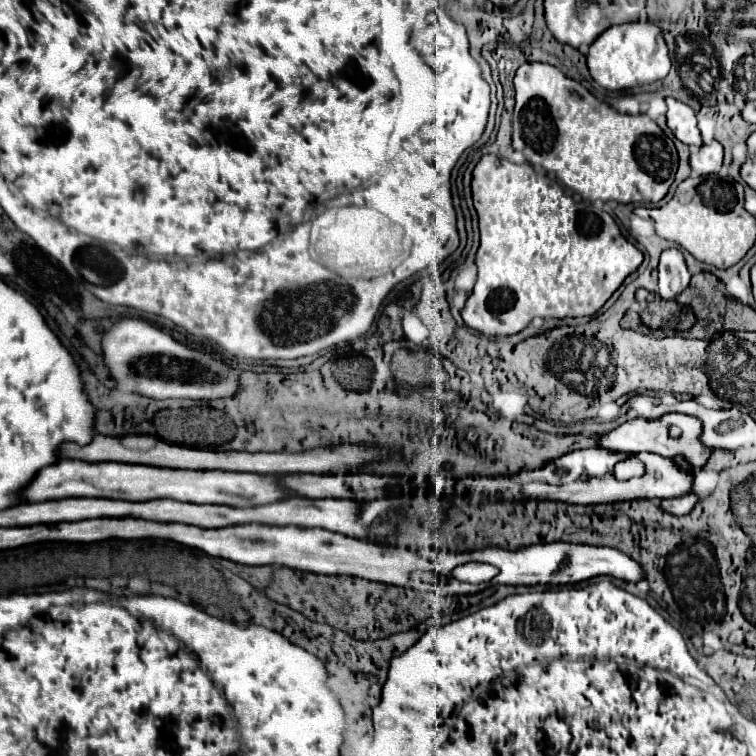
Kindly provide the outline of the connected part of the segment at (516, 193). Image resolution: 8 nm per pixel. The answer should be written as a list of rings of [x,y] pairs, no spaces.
[[[496,154],[482,156],[472,172],[470,188],[480,228],[480,248],[476,252],[478,280],[466,300],[462,318],[466,326],[482,332],[484,336],[518,334],[534,316],[592,316],[644,260],[642,252],[622,236],[610,214],[602,212],[602,218],[596,216],[588,204],[576,202],[568,196],[554,177],[538,172],[522,159],[514,163]]]

